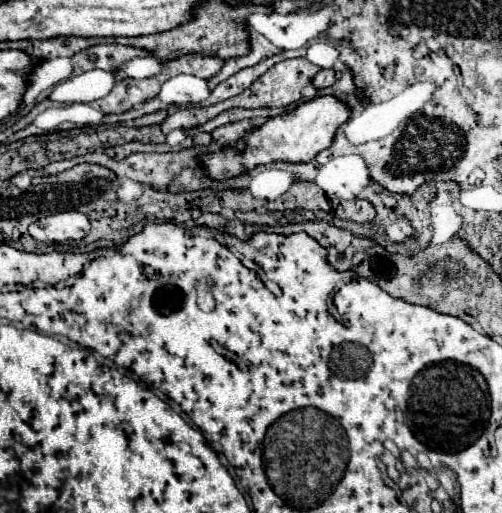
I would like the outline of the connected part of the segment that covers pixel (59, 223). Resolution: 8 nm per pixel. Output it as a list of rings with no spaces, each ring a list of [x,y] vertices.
[[[77,211],[55,213],[45,219],[35,221],[29,225],[29,235],[43,243],[63,243],[63,241],[77,241],[89,233],[89,219]]]

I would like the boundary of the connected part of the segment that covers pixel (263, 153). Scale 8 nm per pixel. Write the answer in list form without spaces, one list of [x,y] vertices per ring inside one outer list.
[[[321,95],[311,101],[305,101],[269,121],[265,121],[261,127],[253,129],[247,135],[247,149],[243,153],[215,153],[215,155],[203,155],[201,165],[207,169],[209,177],[213,179],[229,179],[239,175],[245,169],[253,169],[261,163],[273,163],[273,161],[291,161],[291,163],[305,163],[311,161],[319,151],[331,147],[337,129],[351,117],[351,109],[345,101],[339,101],[335,95]]]

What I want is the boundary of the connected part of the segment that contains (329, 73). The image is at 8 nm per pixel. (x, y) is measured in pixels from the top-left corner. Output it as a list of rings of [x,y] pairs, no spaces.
[[[321,69],[321,71],[317,73],[317,77],[313,77],[313,85],[315,85],[317,89],[329,87],[329,85],[333,85],[335,81],[337,81],[337,73],[335,73],[333,69]]]

